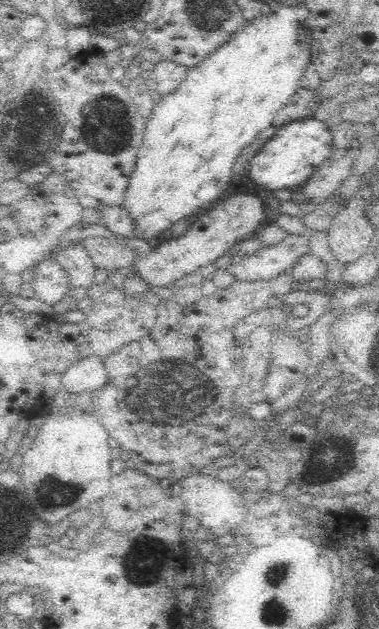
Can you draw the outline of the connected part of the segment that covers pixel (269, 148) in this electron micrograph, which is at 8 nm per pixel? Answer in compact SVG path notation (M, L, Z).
M297 119L287 125L283 125L271 141L263 145L263 149L255 155L255 159L247 167L247 175L253 179L253 187L256 191L277 191L280 189L295 189L301 186L313 175L331 153L333 149L327 145L331 139L339 141L342 137L326 125L323 127L317 119Z

